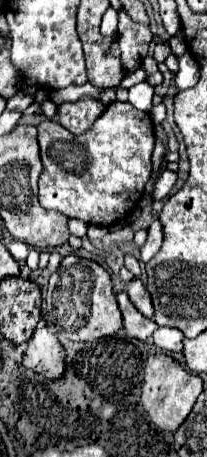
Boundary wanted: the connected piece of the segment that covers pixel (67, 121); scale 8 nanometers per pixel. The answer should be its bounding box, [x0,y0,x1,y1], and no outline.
[59,98,105,134]

